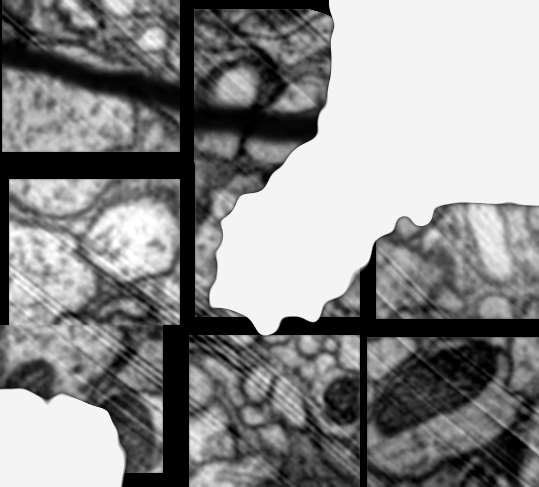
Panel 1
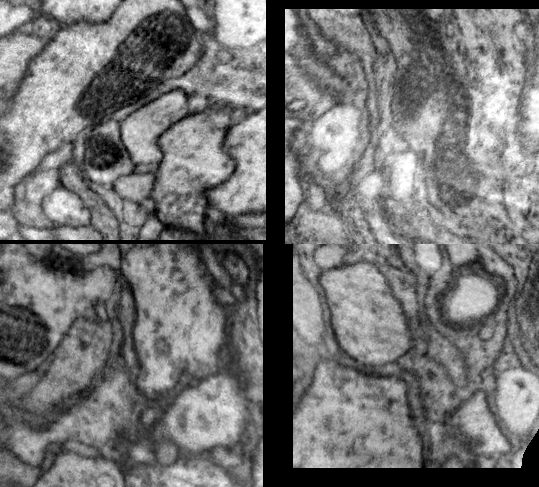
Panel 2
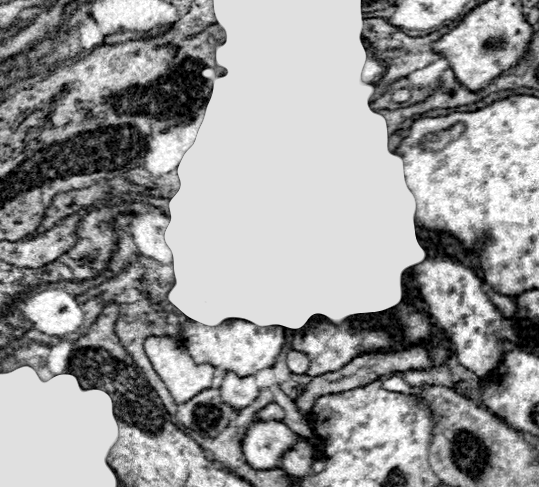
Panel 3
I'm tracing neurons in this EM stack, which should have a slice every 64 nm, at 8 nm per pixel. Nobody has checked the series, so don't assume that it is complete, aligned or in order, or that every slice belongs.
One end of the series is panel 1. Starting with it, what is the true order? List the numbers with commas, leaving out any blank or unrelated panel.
1, 2, 3

